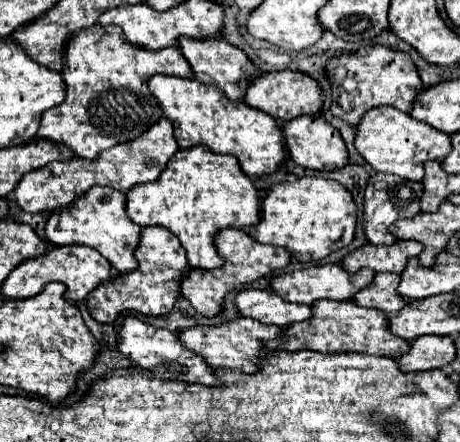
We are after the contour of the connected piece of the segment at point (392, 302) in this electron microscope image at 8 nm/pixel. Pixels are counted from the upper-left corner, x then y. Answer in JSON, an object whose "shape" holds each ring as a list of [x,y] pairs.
{"shape":[[[382,273],[382,275],[374,275],[372,283],[358,291],[352,301],[360,307],[374,307],[384,311],[386,315],[396,315],[404,305],[406,299],[402,299],[396,293],[396,287],[400,283],[400,275],[394,273]]]}

